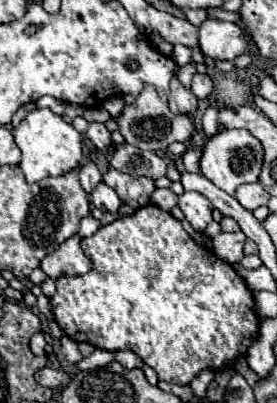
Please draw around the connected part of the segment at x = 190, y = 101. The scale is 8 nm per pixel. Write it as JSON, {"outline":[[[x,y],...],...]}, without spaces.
{"outline":[[[174,78],[172,84],[170,84],[170,98],[168,98],[170,110],[172,110],[174,114],[184,114],[184,116],[188,116],[190,112],[196,110],[196,102],[198,102],[196,96],[194,96],[190,90],[186,90],[186,88],[178,82],[178,78]]]}

